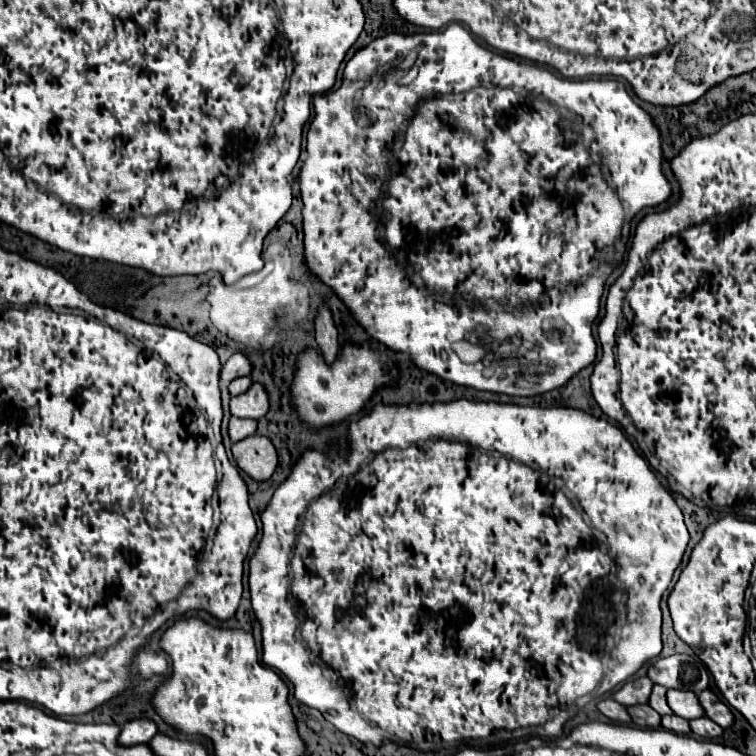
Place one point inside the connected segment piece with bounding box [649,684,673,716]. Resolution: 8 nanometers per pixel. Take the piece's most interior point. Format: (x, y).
(657, 701)

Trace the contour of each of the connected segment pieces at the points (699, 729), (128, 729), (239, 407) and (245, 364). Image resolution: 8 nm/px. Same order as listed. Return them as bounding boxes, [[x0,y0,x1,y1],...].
[[689,716,723,740],[119,720,157,746],[229,384,269,420],[219,354,251,384]]

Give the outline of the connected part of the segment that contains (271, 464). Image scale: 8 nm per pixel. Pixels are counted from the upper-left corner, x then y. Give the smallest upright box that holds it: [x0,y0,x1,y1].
[231,434,277,482]

